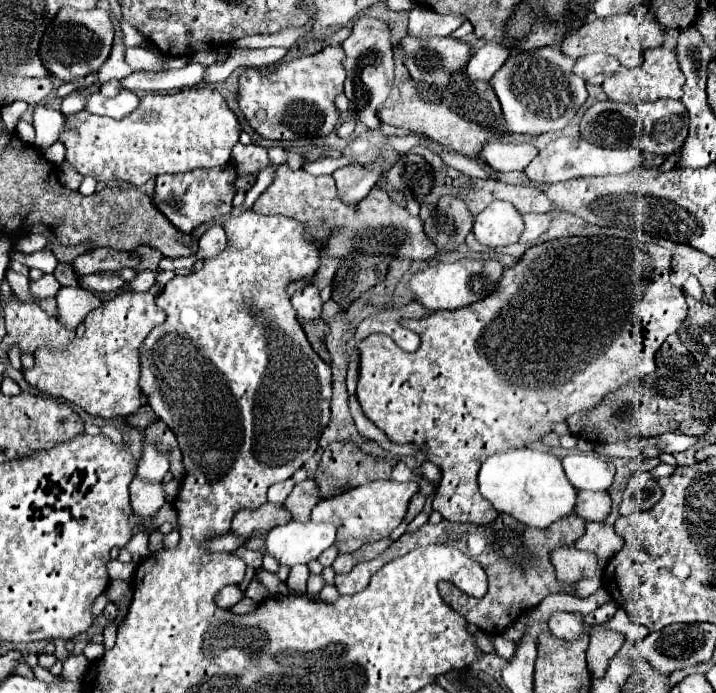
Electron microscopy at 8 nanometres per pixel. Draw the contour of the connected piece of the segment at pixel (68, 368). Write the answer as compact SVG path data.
M127 292L125 296L115 296L113 300L107 300L101 308L87 314L83 326L83 336L75 336L71 344L63 348L39 348L35 356L35 366L31 370L25 370L23 376L29 386L37 388L39 392L55 398L63 398L79 408L83 408L91 416L99 418L123 418L129 414L135 414L141 408L141 388L139 388L139 346L151 332L151 328L163 324L165 312L155 304L155 296L149 292Z

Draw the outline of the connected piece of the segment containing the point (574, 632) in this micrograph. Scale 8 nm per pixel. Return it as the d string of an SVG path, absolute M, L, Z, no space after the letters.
M553 612L549 618L549 630L561 640L575 640L581 632L589 632L591 626L583 622L581 614L569 614L569 612Z

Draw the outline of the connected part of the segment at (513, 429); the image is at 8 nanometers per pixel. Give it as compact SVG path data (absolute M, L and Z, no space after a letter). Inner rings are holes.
M571 236L571 238L559 238L551 240L545 244L537 244L525 252L525 256L509 270L503 272L503 278L499 282L499 288L487 296L481 302L475 302L465 308L457 310L439 310L433 312L425 320L411 320L405 322L403 318L399 320L403 328L413 330L421 336L421 346L417 352L403 352L387 334L371 334L359 344L359 354L361 354L361 374L357 380L357 400L363 408L363 414L387 434L391 442L397 444L419 444L427 458L435 462L441 468L441 482L437 486L437 494L433 498L433 510L441 512L443 518L453 520L453 522L469 522L469 524L489 524L493 518L497 518L497 510L481 496L477 488L477 472L481 464L497 452L509 450L509 448L521 448L527 442L539 440L543 434L551 432L551 426L555 422L563 422L567 416L581 412L581 410L591 410L597 406L603 396L611 390L617 390L619 386L641 378L649 372L655 370L655 352L659 346L665 342L665 338L681 326L681 322L687 316L687 302L685 294L681 288L673 286L669 282L671 274L671 252L663 246L657 244L643 244L643 242L633 242L633 240L621 240L621 238L607 238L607 236Z

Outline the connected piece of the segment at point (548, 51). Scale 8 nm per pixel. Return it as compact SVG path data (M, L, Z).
M547 46L529 52L513 52L489 82L503 108L505 132L539 136L553 130L563 130L579 106L587 100L585 80L571 72L573 66L575 60L559 48Z

